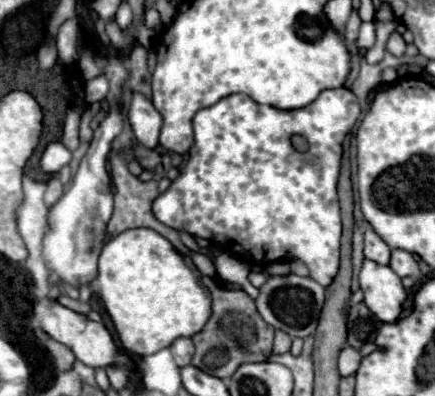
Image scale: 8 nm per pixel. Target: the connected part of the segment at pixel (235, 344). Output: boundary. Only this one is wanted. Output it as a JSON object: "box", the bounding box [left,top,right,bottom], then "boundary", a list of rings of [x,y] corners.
{"box":[191,277,275,379],"boundary":[[[203,277],[203,283],[213,295],[213,315],[207,321],[205,329],[193,337],[195,355],[191,365],[209,375],[225,379],[231,377],[241,363],[267,361],[271,355],[275,331],[261,319],[261,315],[257,315],[253,299],[243,289],[221,289],[209,277]]]}

